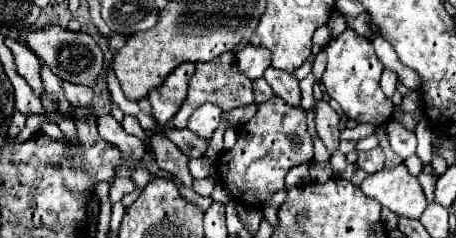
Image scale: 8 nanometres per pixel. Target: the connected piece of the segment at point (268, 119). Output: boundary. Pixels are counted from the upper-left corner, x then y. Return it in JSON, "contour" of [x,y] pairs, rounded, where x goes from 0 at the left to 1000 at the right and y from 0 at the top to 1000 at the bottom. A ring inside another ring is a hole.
{"contour":[[[594,412],[564,454],[564,479],[533,529],[520,538],[520,605],[476,664],[476,723],[485,773],[511,815],[520,849],[577,857],[586,824],[625,782],[625,739],[643,697],[678,689],[686,672],[686,597],[673,546],[669,471],[634,445],[616,412]],[[634,571],[656,571],[660,613],[638,613]]]}

